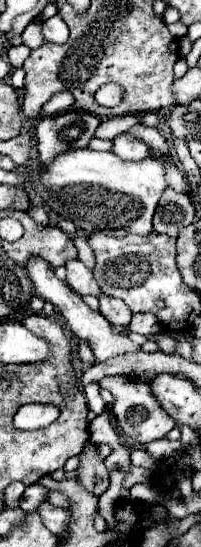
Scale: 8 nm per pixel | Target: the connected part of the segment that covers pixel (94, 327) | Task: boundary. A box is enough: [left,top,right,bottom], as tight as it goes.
[25,256,139,362]

